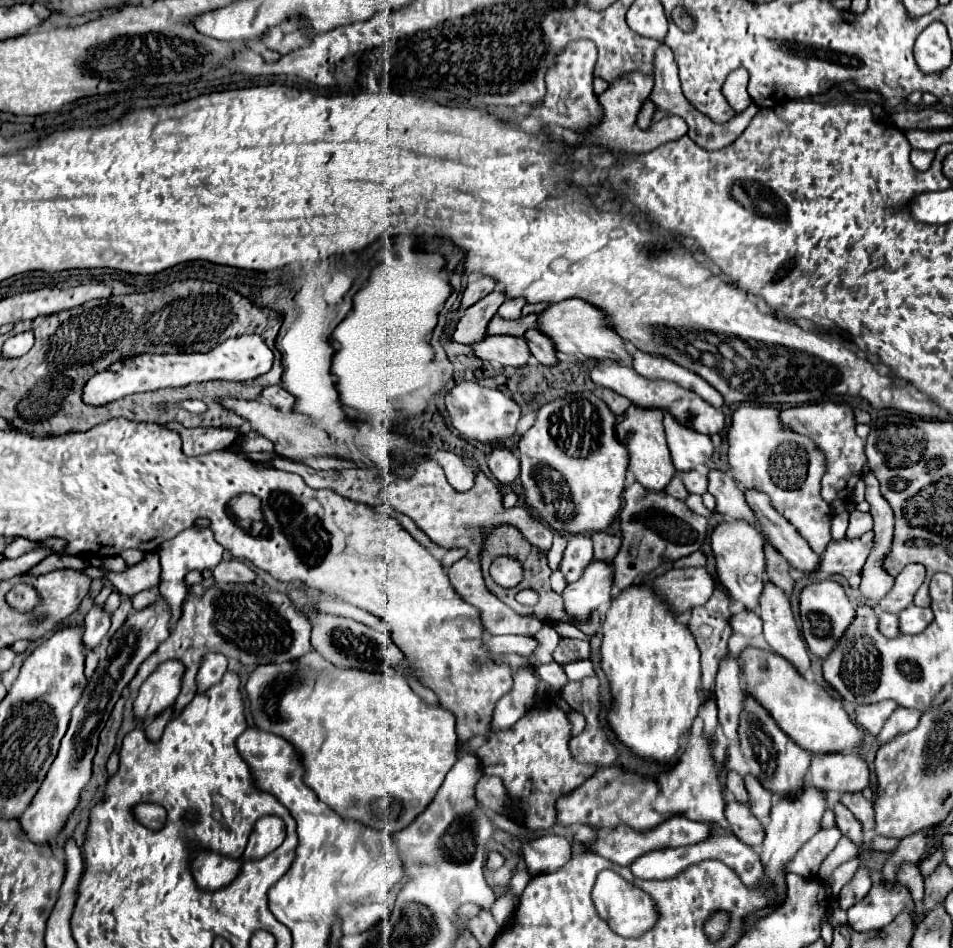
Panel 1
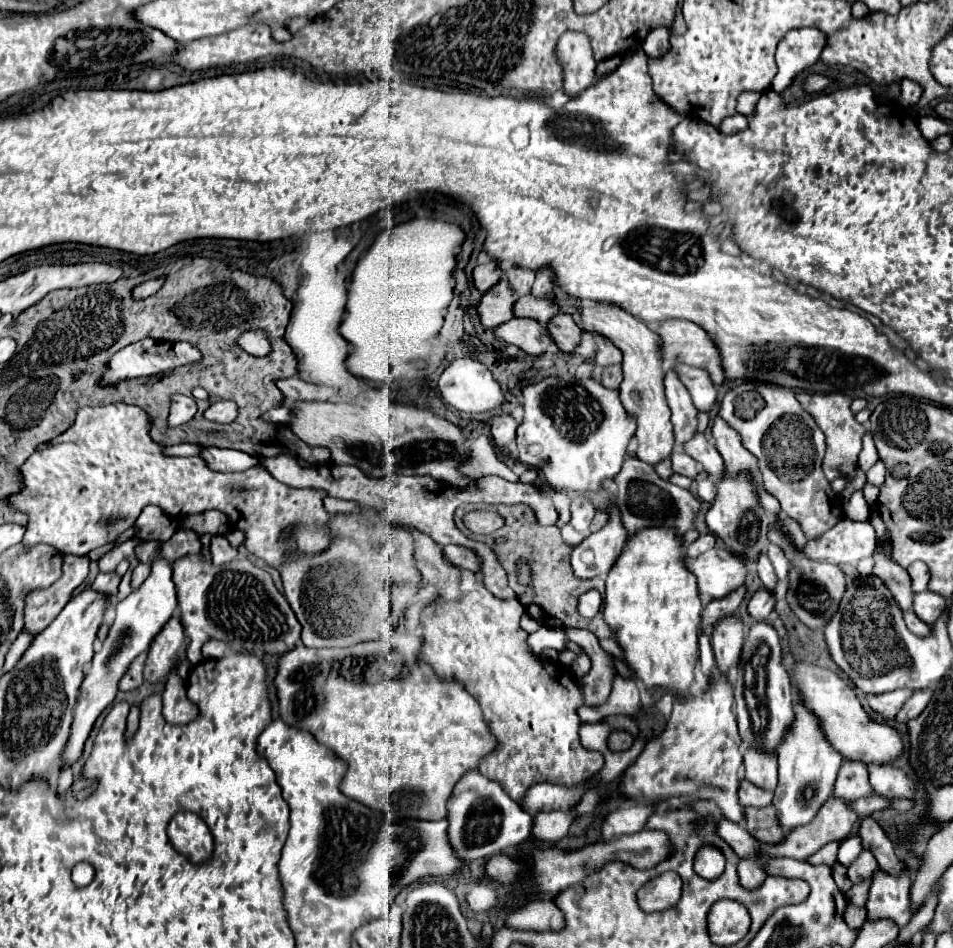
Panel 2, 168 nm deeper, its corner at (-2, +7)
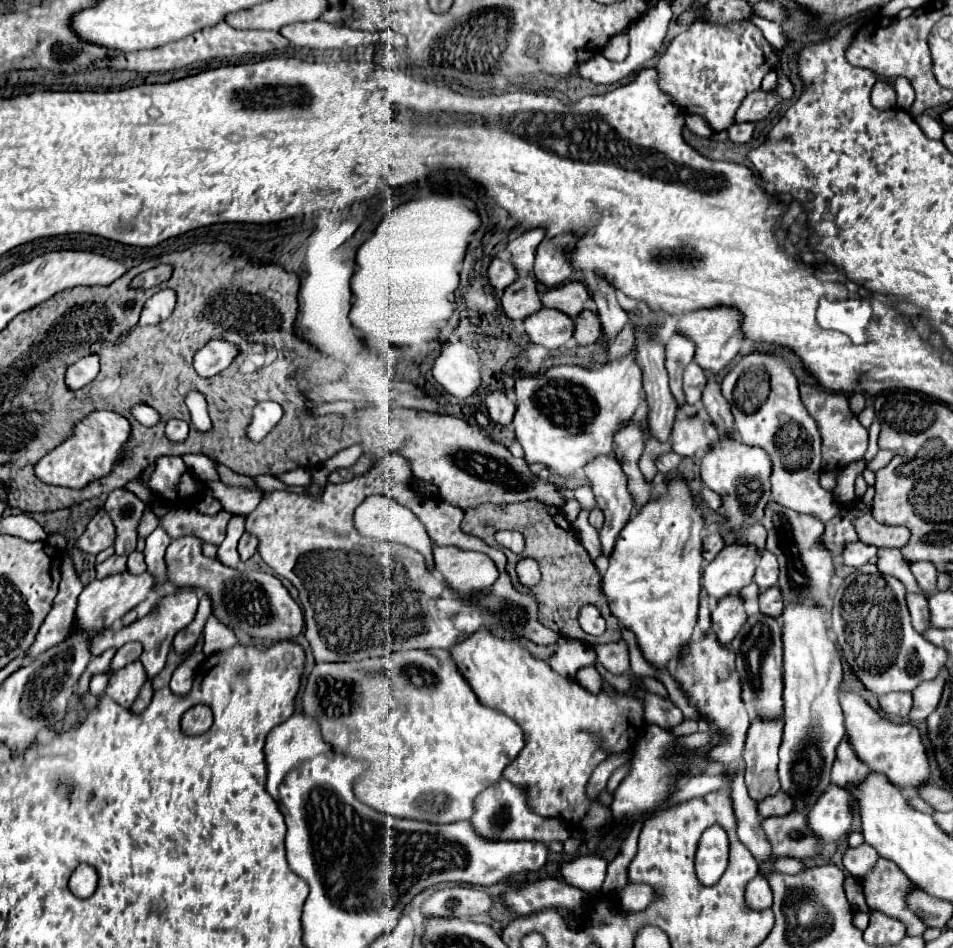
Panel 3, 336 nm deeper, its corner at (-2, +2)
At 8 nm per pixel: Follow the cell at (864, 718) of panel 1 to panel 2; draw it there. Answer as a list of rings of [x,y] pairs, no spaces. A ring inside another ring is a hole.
[[[903,688],[903,690],[893,690],[893,692],[885,692],[885,694],[875,694],[875,696],[867,696],[869,706],[879,712],[881,716],[885,716],[887,720],[893,720],[897,716],[897,712],[901,710],[901,706],[905,704],[905,700],[911,696],[913,692]]]

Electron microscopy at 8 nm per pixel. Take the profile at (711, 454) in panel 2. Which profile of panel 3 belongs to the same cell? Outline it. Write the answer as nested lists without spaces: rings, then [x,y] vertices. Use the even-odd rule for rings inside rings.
[[[703,411],[691,419],[677,419],[673,425],[671,445],[681,457],[703,457],[717,441],[719,433]]]

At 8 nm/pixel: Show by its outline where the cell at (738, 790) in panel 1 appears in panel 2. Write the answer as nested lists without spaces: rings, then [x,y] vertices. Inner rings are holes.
[[[741,780],[741,786],[739,786],[739,802],[741,802],[741,806],[745,806],[745,808],[749,808],[749,806],[765,808],[765,806],[771,804],[771,800],[773,800],[773,792],[767,792],[763,788],[753,786],[747,780]]]

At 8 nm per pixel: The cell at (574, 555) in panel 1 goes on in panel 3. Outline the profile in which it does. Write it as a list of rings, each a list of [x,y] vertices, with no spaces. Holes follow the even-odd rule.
[[[589,485],[577,487],[573,493],[575,493],[575,499],[579,501],[581,511],[591,511],[591,509],[595,509],[595,507],[597,507],[595,497],[593,497],[593,493],[591,493],[591,487],[589,487]]]

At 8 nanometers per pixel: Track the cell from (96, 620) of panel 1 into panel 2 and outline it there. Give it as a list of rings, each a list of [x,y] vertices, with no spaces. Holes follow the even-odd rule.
[[[99,572],[99,576],[95,578],[95,582],[93,582],[91,588],[95,588],[97,592],[115,596],[115,594],[117,594],[117,586],[119,586],[119,582],[121,582],[121,576],[117,576],[115,572],[111,572],[111,574],[103,574],[103,572]]]

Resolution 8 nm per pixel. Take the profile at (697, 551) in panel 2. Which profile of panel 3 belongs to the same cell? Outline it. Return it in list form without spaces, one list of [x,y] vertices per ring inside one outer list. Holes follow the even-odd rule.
[[[713,533],[713,535],[707,535],[705,539],[703,539],[703,559],[705,561],[711,561],[721,549],[723,549],[723,539],[721,539],[721,535],[719,533]]]

